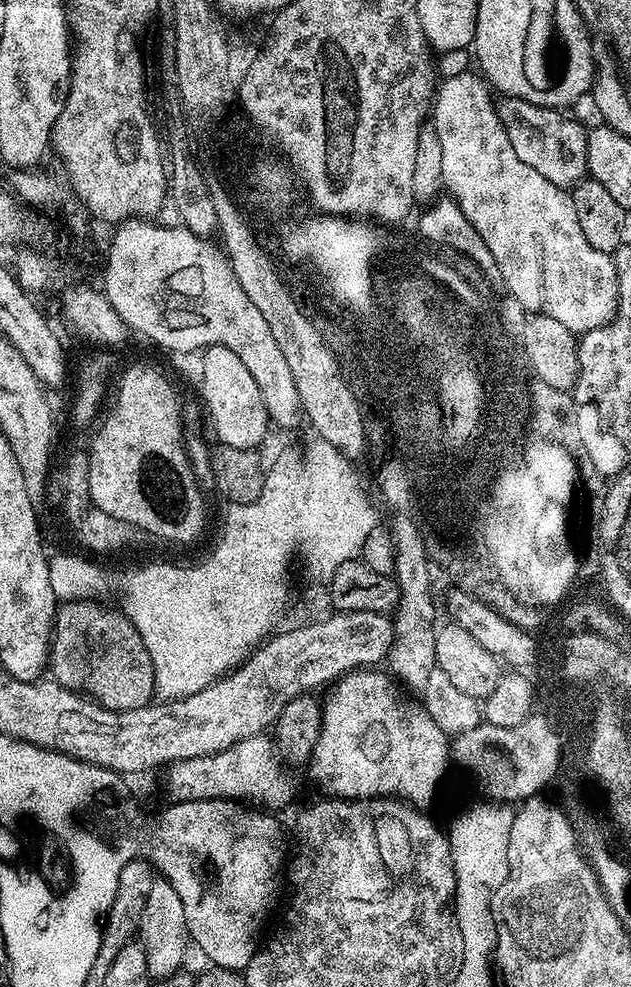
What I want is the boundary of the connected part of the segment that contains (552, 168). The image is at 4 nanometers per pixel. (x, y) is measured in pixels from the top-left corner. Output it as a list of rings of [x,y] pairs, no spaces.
[[[501,99],[496,104],[496,112],[504,124],[514,154],[518,154],[518,158],[526,162],[530,170],[538,170],[546,182],[568,190],[588,176],[588,132],[583,123],[568,116],[567,120],[563,116],[565,113],[555,108],[543,108],[516,99]]]

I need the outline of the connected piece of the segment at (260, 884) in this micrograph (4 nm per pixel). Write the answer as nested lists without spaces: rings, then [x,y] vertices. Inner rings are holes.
[[[235,799],[230,800],[188,800],[188,808],[180,808],[180,816],[188,820],[184,824],[184,836],[180,840],[188,840],[184,848],[184,860],[208,860],[214,866],[212,874],[212,892],[208,896],[200,896],[200,892],[184,892],[184,900],[188,900],[186,926],[191,943],[196,944],[212,959],[217,968],[243,970],[252,961],[252,955],[258,951],[256,935],[276,900],[276,891],[282,884],[282,869],[286,864],[286,852],[280,849],[280,824],[275,815],[260,812],[247,812],[236,805]],[[268,815],[268,816],[263,816]],[[248,850],[266,856],[270,864],[270,880],[238,880],[232,872],[230,880],[226,874],[228,860],[236,866],[246,858]],[[232,856],[236,860],[232,860]],[[200,900],[212,900],[216,908],[200,908]]]

